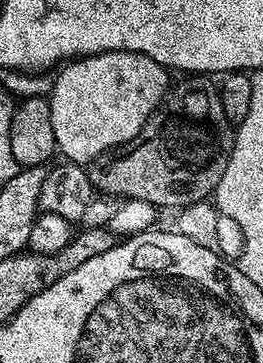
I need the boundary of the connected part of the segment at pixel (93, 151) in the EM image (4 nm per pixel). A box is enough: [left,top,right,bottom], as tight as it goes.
[47,49,170,163]

